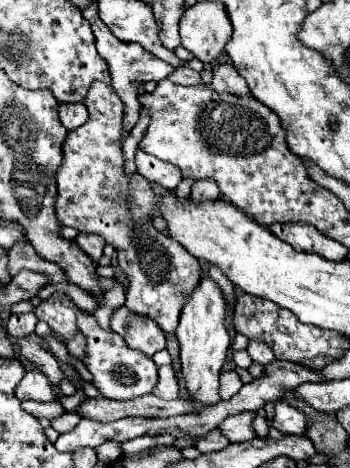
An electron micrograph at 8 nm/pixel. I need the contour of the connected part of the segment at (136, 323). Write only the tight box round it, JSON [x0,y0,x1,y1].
[112,307,166,357]

